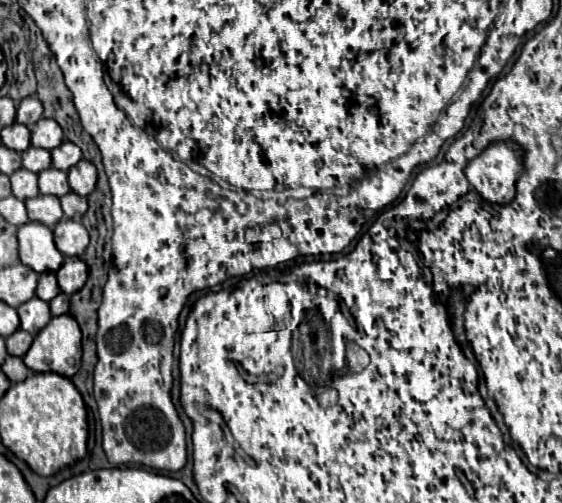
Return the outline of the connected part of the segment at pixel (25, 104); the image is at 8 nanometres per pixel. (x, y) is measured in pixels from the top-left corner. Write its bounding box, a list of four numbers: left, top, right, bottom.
[16,97,42,129]

